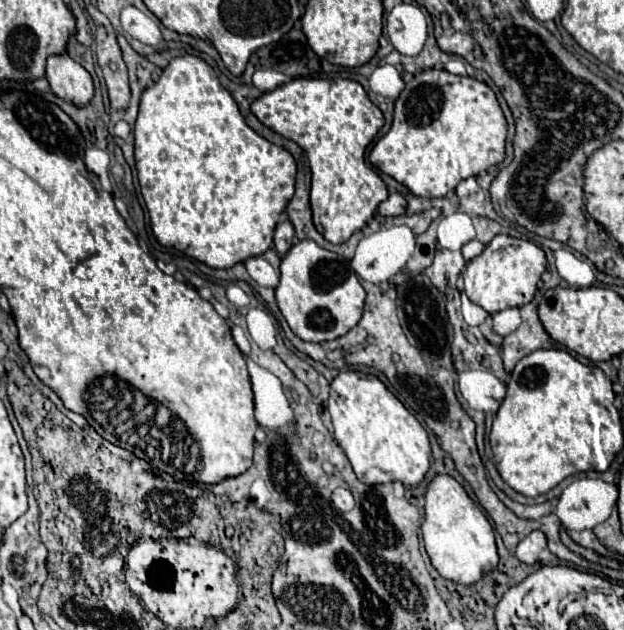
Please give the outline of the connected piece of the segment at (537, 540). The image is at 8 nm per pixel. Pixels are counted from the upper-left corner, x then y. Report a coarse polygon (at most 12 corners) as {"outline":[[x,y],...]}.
{"outline":[[533,531],[517,545],[523,563],[537,563],[547,547],[541,531]]}

